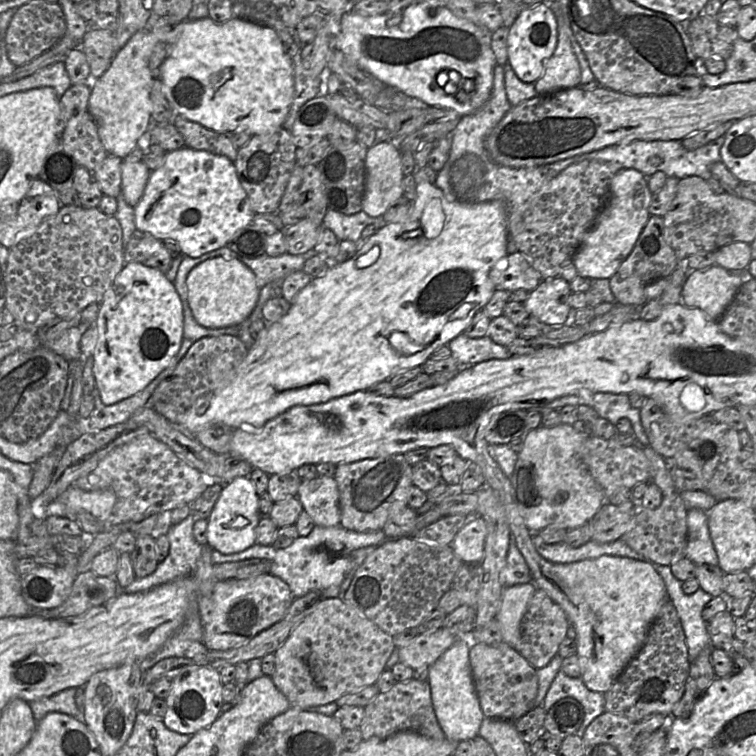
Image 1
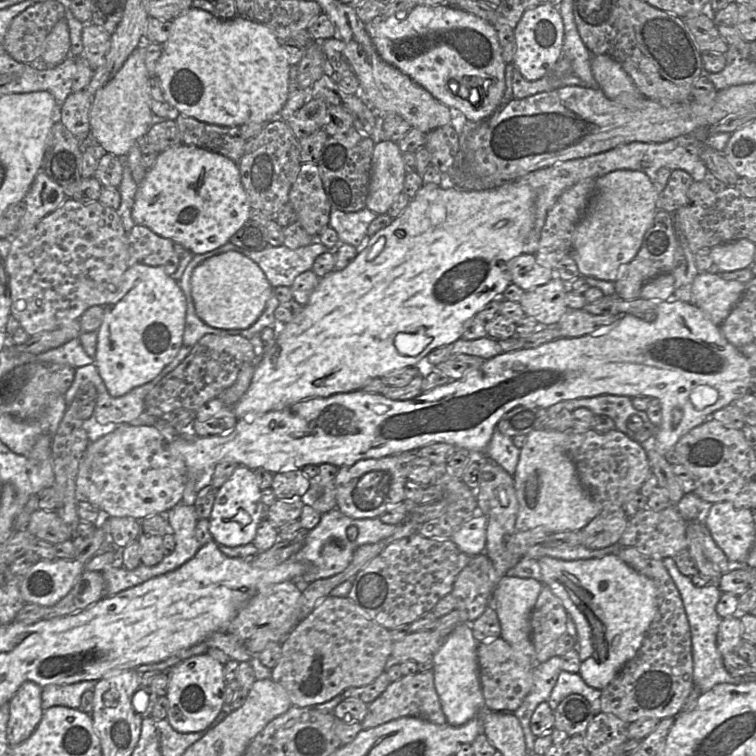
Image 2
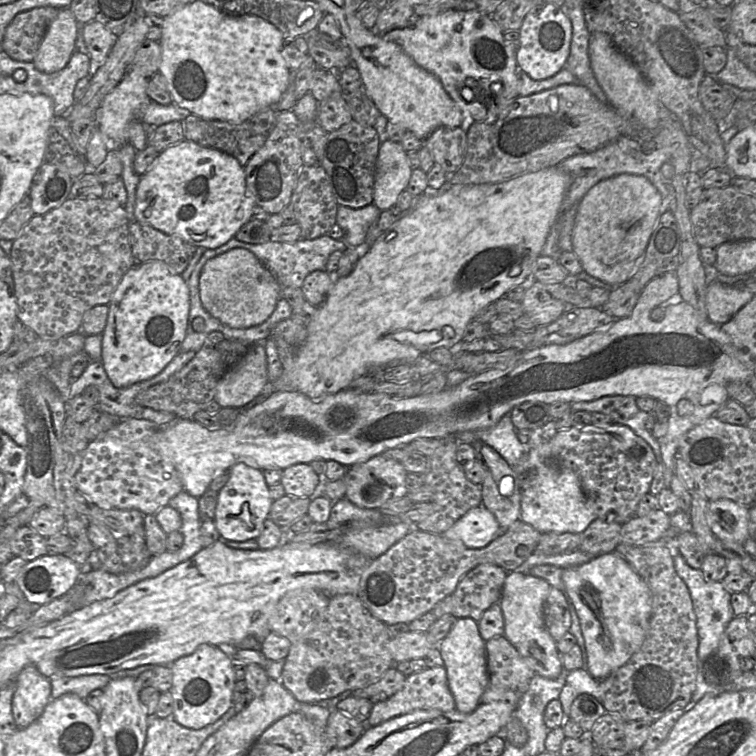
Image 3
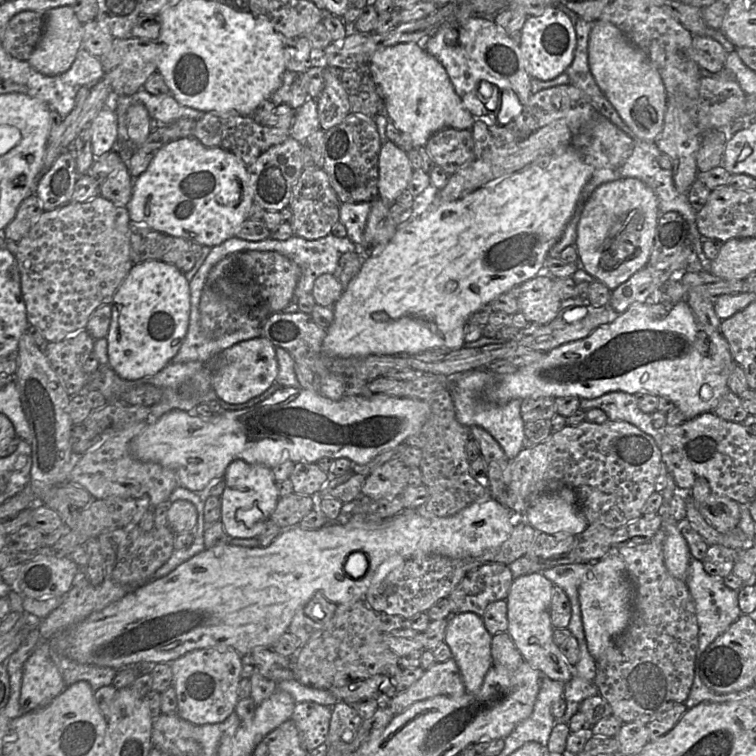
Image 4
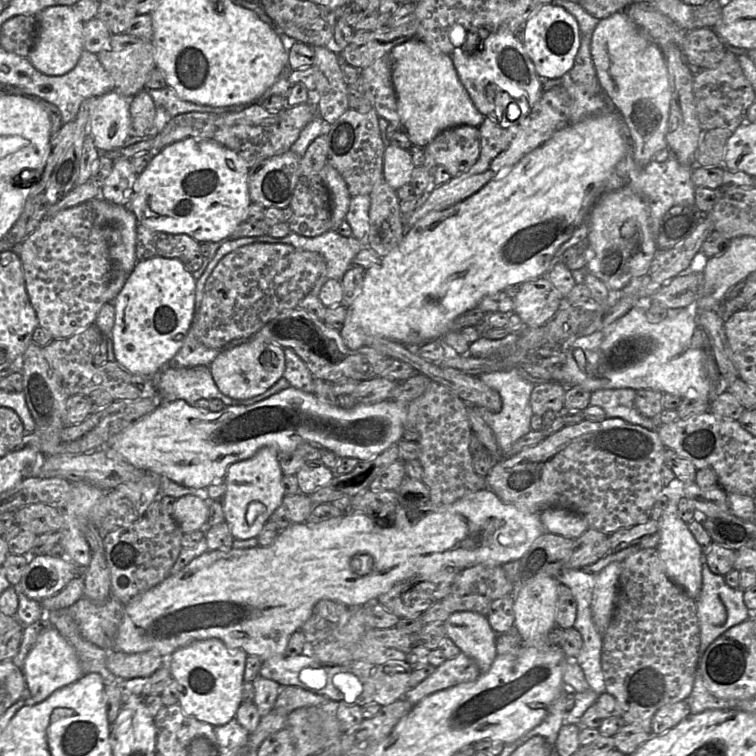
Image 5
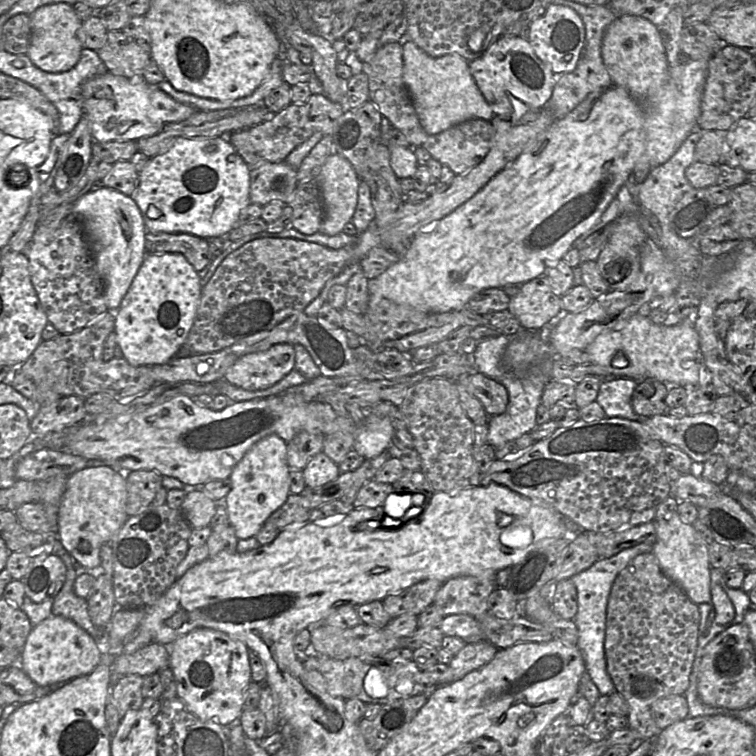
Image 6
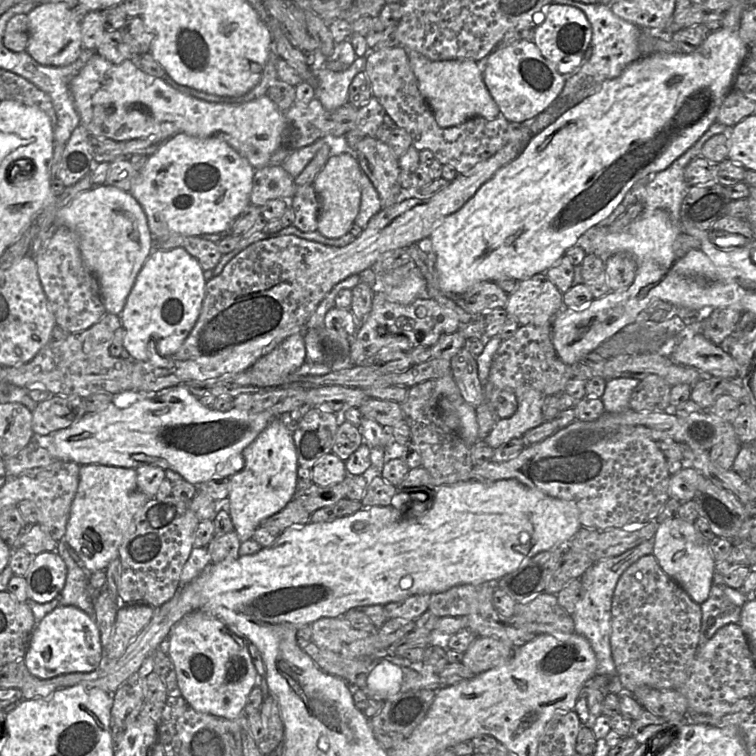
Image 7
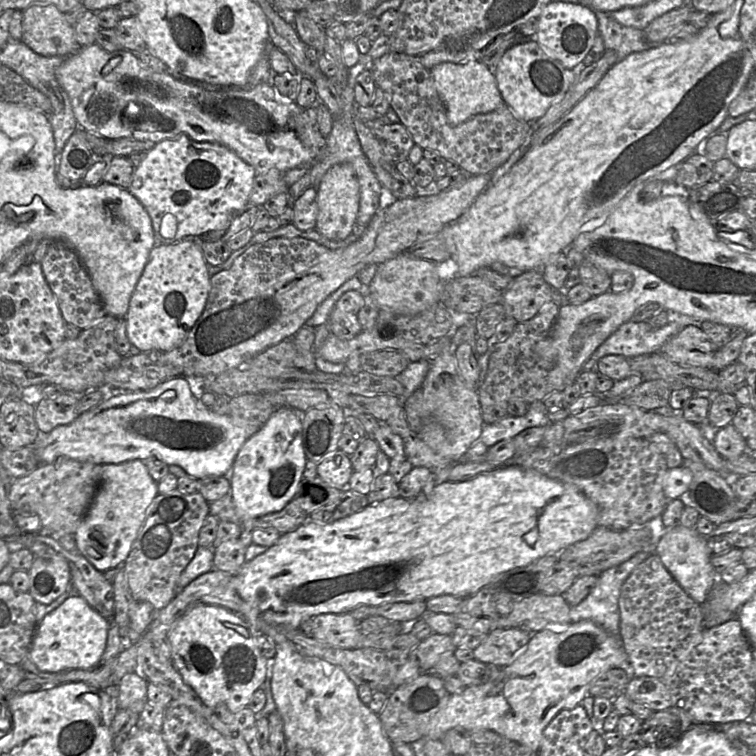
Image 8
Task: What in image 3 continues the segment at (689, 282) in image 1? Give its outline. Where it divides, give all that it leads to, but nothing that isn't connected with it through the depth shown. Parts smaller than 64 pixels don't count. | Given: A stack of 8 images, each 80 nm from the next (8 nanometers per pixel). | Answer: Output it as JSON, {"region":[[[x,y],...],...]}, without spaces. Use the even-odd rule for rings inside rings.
{"region":[[[709,282],[706,289],[707,318],[716,325],[728,322],[753,297],[750,290]]]}

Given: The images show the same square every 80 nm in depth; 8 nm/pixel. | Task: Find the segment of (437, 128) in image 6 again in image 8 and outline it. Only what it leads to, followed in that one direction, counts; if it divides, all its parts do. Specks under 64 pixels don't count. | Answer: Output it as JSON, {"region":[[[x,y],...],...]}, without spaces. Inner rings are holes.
{"region":[[[480,60],[440,63],[432,67],[430,73],[436,91],[446,107],[447,121],[452,126],[460,125],[477,114],[489,113],[505,105],[493,69]]]}

